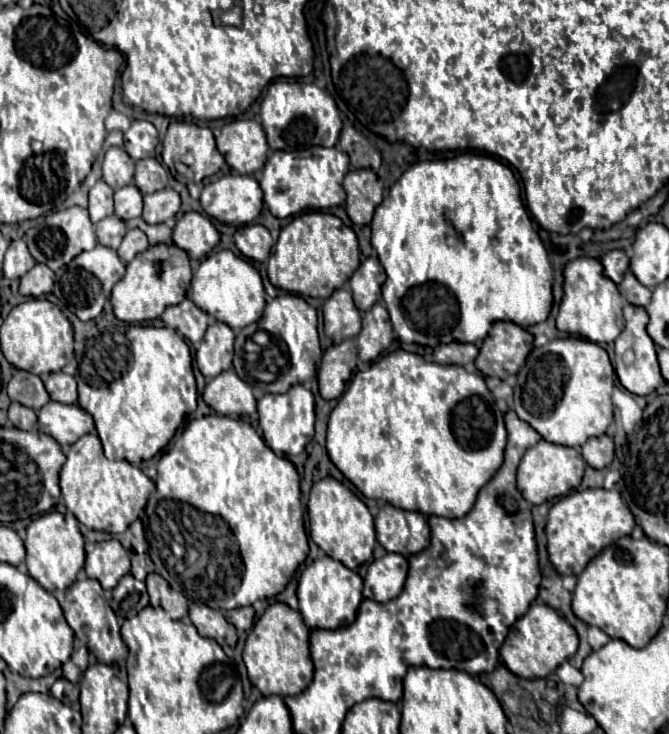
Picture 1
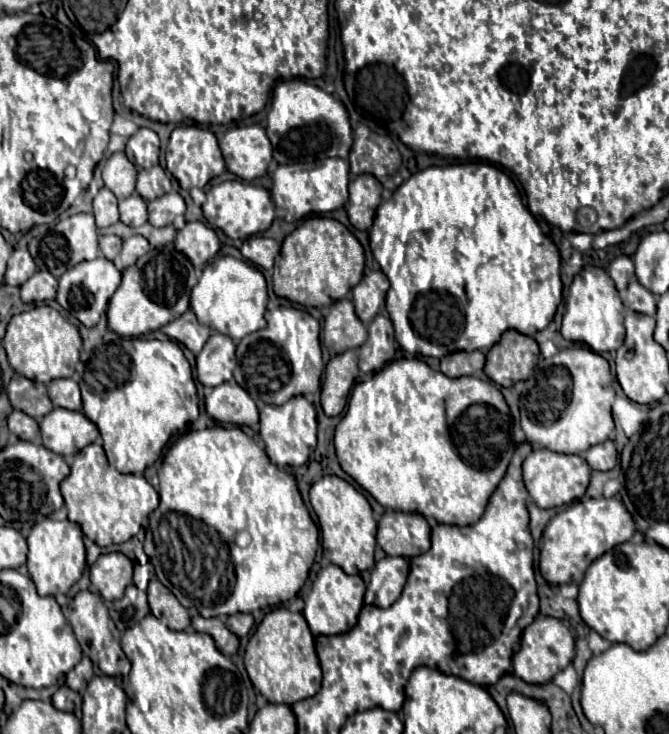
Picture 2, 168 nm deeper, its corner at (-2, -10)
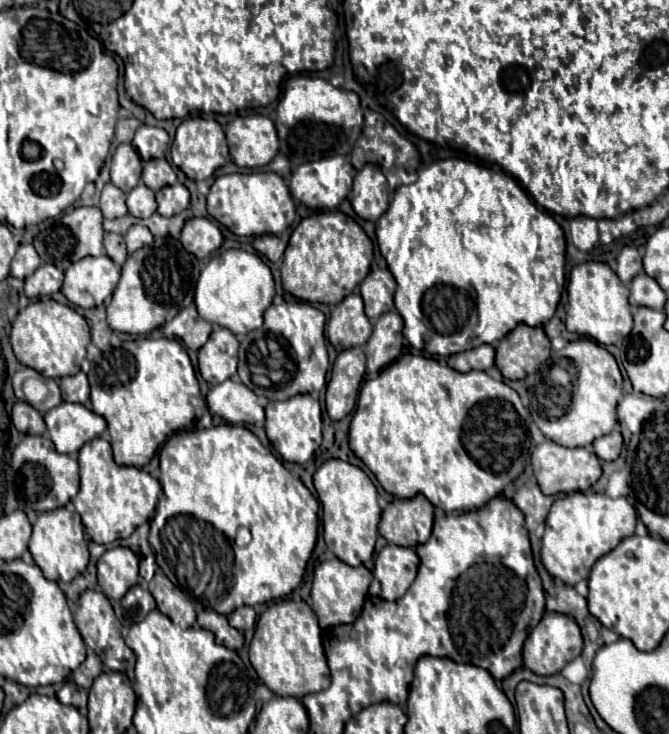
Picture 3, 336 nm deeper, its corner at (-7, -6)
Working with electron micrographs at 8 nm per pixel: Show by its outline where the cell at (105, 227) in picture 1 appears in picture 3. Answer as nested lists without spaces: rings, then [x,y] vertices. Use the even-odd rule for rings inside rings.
[[[105,233],[103,247],[105,247],[105,253],[113,259],[113,263],[117,263],[117,265],[123,265],[125,263],[127,249],[125,249],[123,235],[119,235],[119,233]]]

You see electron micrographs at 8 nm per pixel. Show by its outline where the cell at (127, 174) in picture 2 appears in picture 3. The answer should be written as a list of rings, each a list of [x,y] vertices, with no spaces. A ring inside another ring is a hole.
[[[119,145],[113,153],[111,183],[129,193],[141,181],[141,157],[131,145]]]

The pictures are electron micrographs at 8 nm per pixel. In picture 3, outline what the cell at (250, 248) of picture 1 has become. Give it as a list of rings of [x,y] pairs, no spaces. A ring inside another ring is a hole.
[[[261,235],[261,237],[255,237],[253,247],[261,255],[265,255],[269,261],[273,261],[273,263],[281,261],[283,251],[285,251],[285,243],[277,235]]]

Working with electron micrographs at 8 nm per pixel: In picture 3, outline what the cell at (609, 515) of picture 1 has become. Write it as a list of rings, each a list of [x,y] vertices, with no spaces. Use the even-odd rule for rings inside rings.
[[[569,493],[551,505],[541,539],[541,561],[551,577],[575,585],[589,577],[593,563],[617,543],[635,533],[637,515],[625,497],[611,499],[601,493]]]

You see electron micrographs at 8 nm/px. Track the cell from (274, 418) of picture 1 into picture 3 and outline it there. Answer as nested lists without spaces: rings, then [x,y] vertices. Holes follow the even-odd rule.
[[[295,395],[287,401],[269,401],[265,407],[267,413],[267,437],[273,449],[293,463],[307,463],[315,449],[321,445],[321,405],[311,395]]]

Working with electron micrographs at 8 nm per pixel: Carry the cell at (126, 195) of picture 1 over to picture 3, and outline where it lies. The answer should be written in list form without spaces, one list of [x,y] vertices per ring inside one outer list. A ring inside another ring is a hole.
[[[139,183],[127,195],[127,209],[129,209],[129,213],[133,217],[139,217],[139,219],[147,219],[149,215],[153,215],[157,211],[157,203],[155,203],[153,189],[145,187],[145,183]]]

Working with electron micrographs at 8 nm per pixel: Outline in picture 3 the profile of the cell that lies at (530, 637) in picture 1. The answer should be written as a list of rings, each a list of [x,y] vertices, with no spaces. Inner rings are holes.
[[[545,613],[541,623],[529,633],[523,649],[523,665],[537,675],[555,675],[559,673],[569,661],[581,655],[583,649],[583,635],[577,621],[563,613]]]

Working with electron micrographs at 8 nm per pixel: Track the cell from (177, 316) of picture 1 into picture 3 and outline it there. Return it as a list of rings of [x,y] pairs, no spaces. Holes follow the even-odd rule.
[[[195,305],[185,307],[183,311],[179,311],[171,321],[167,321],[161,327],[163,335],[169,339],[181,339],[189,349],[201,349],[205,345],[205,341],[209,339],[213,327],[209,321],[201,319],[197,315]]]

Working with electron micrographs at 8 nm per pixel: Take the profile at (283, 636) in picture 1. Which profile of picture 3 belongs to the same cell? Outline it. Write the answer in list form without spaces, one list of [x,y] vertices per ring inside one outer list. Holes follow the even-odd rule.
[[[279,601],[261,613],[255,629],[255,637],[249,647],[249,659],[259,679],[281,697],[305,697],[329,687],[331,675],[321,643],[321,629],[317,625],[315,611],[299,601]]]

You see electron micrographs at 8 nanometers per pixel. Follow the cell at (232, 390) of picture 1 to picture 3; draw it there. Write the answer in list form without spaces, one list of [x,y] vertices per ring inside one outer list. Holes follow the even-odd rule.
[[[227,379],[207,393],[209,411],[231,423],[263,423],[265,411],[257,395],[241,381]]]

